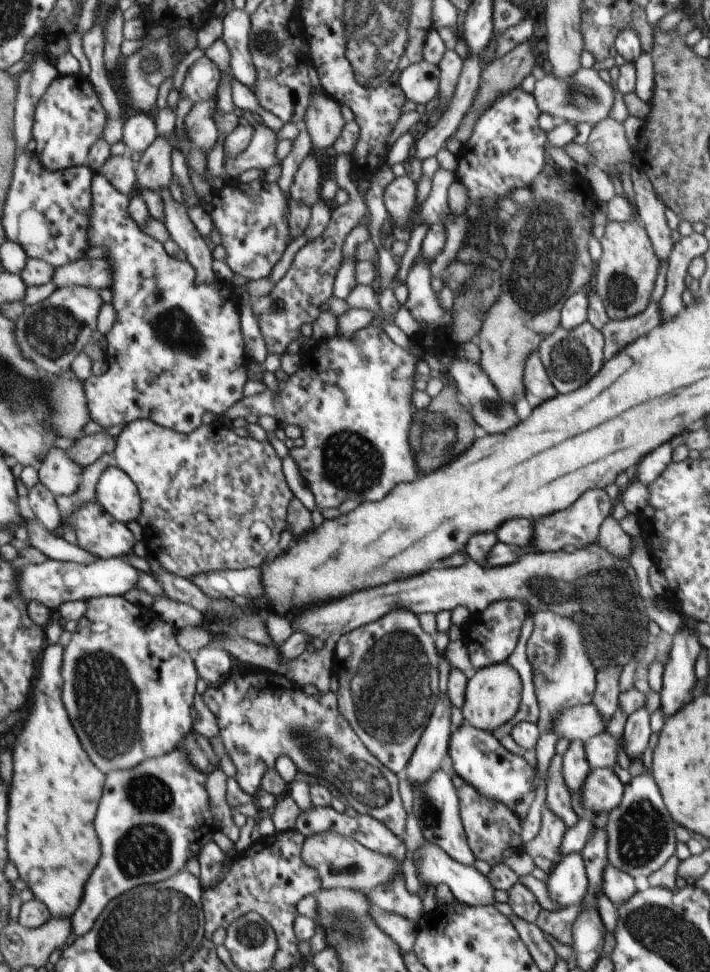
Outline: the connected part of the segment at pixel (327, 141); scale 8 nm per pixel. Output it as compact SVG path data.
M313 88L313 94L305 112L305 122L312 139L313 148L330 148L342 132L346 122L340 113L341 105L323 92L319 95Z

